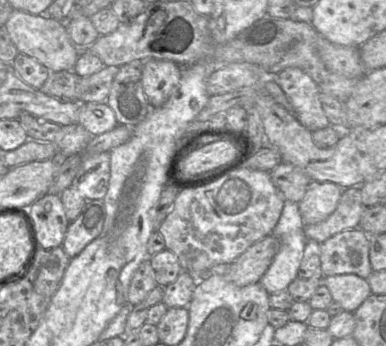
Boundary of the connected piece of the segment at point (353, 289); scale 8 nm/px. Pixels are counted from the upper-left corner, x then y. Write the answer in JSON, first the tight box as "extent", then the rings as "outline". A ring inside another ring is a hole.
{"extent":[323,274,370,312],"outline":[[[355,274],[324,276],[323,284],[344,311],[354,312],[370,295],[368,280]]]}

